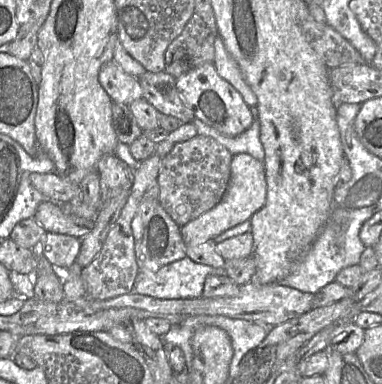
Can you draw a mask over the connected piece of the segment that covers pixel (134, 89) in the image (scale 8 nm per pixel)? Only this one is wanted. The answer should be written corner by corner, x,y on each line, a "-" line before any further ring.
113,60
102,66
98,80
112,102
130,105
142,98
143,92
139,79
126,73

